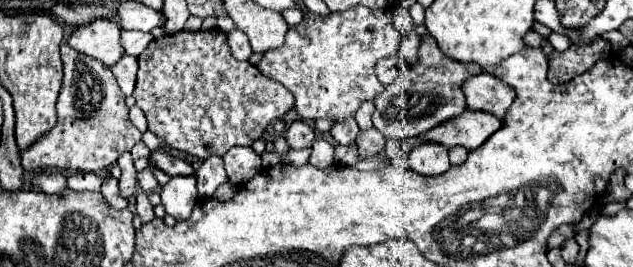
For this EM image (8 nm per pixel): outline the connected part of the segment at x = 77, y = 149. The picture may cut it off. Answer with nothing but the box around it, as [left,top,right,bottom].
[21,37,141,173]

